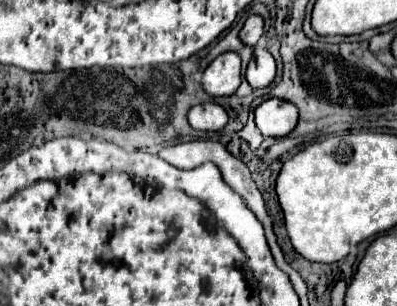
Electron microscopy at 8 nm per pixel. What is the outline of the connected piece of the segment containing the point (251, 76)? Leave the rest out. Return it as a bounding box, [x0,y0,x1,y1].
[246,48,276,88]

